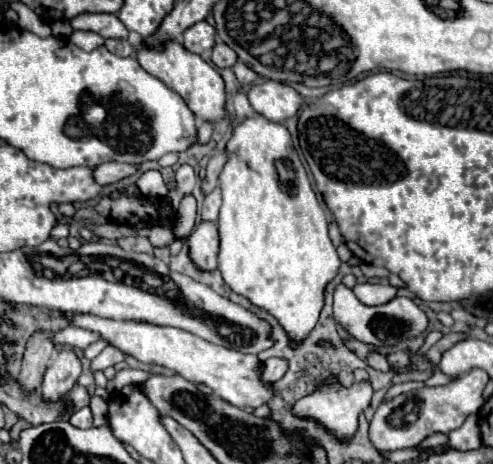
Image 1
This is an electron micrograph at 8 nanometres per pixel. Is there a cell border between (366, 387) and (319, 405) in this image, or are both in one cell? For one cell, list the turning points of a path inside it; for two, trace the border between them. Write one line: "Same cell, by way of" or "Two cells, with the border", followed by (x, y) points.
Same cell, by way of (324, 406)

